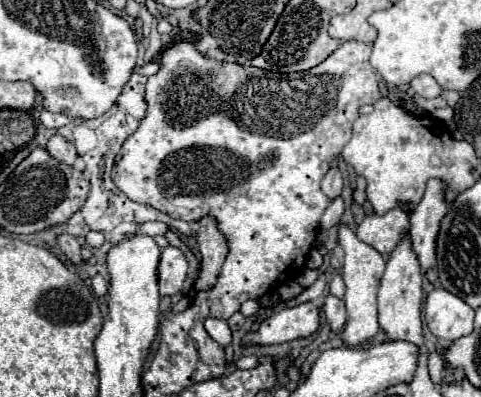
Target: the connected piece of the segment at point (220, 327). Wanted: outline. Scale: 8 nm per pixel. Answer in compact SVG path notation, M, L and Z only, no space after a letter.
M207 318L203 322L207 334L221 346L229 346L231 344L231 330L227 326L225 320L217 320L217 318Z

